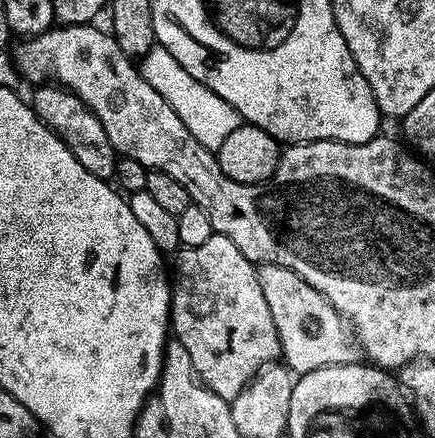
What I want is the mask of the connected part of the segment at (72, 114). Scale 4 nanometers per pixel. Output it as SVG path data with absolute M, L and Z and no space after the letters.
M38 86L33 91L32 107L43 126L51 128L56 138L60 138L60 142L64 142L64 146L72 150L72 158L76 158L76 162L80 162L80 166L84 166L88 174L96 174L96 178L101 180L113 181L120 157L115 152L112 142L108 142L108 134L104 134L104 126L100 126L100 118L96 118L90 107L68 88Z

